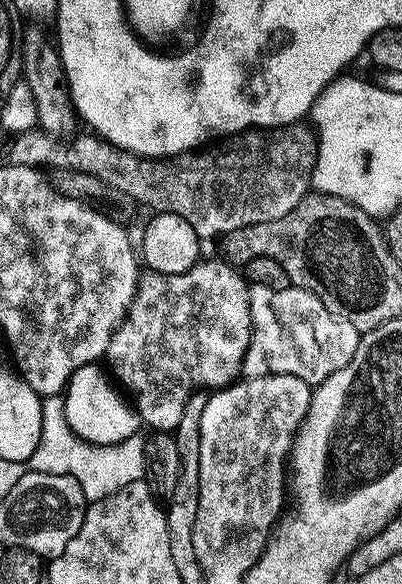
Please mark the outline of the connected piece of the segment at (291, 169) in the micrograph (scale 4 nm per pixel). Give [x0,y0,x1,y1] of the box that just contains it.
[60,123,318,239]

